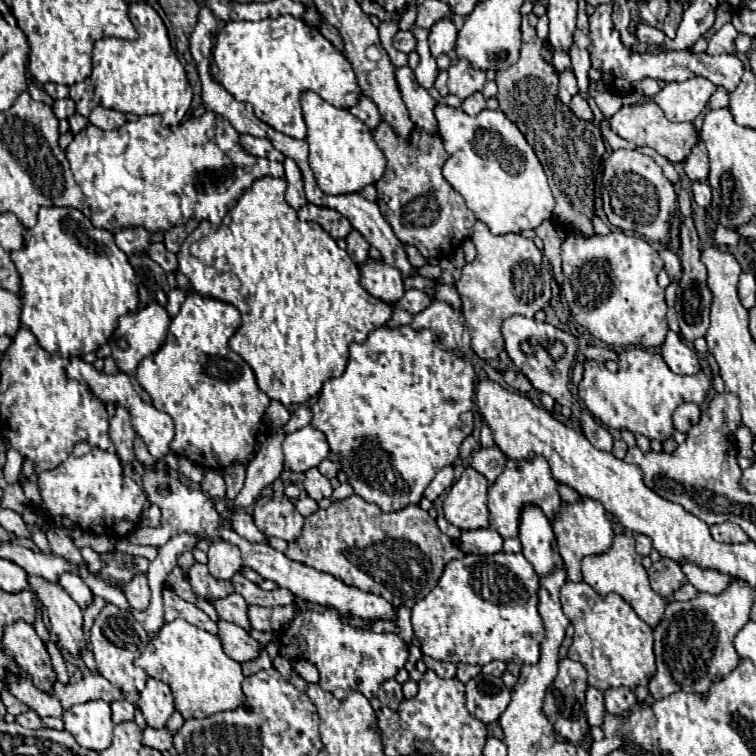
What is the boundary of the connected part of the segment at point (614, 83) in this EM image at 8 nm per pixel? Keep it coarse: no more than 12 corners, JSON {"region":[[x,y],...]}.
{"region":[[612,5],[590,15],[590,59],[608,91],[624,95],[644,77],[694,75],[734,91],[736,55],[690,51],[632,55],[612,25]]}

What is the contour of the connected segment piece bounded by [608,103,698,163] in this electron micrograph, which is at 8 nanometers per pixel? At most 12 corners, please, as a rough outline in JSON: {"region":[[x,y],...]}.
{"region":[[654,103],[624,105],[610,129],[672,163],[698,143]]}

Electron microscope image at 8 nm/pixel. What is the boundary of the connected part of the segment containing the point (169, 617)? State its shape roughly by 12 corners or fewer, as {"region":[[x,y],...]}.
{"region":[[164,587],[164,619],[216,635],[216,623],[196,605]]}

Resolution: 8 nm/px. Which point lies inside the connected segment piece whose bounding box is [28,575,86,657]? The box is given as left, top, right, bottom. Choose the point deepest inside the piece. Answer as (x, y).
(65, 614)

